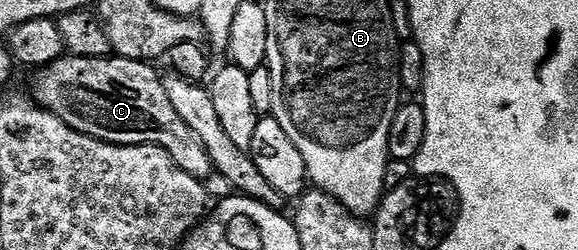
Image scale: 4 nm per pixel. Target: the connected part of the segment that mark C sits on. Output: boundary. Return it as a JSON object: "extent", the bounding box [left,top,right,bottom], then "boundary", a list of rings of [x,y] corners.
{"extent":[30,54,212,181],"boundary":[[[67,54],[46,68],[37,69],[33,73],[34,85],[31,86],[30,92],[34,96],[31,97],[33,103],[56,118],[60,118],[60,122],[68,125],[73,132],[79,132],[109,144],[131,146],[149,144],[152,148],[162,148],[172,158],[172,162],[180,166],[180,170],[195,176],[197,180],[205,181],[212,171],[208,154],[204,146],[200,146],[196,134],[192,134],[192,130],[188,130],[188,126],[180,122],[180,114],[172,110],[172,102],[168,102],[168,94],[164,94],[160,72],[154,68],[157,67],[145,60],[129,60],[113,54],[100,60]]]}

